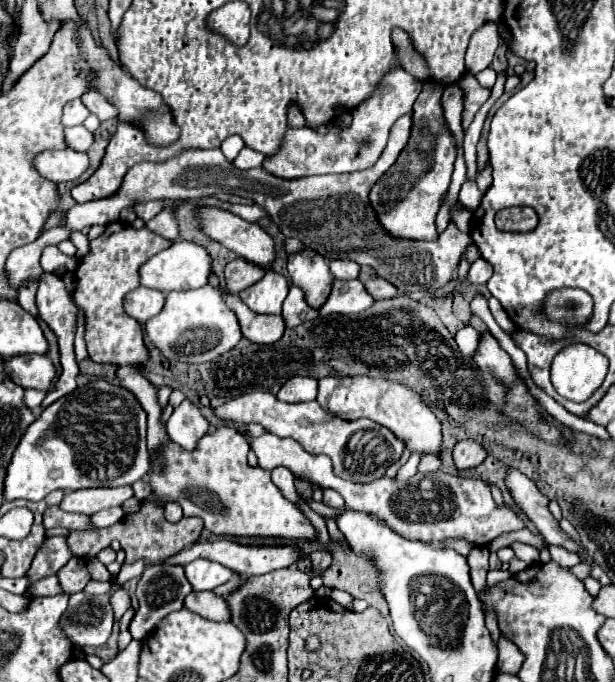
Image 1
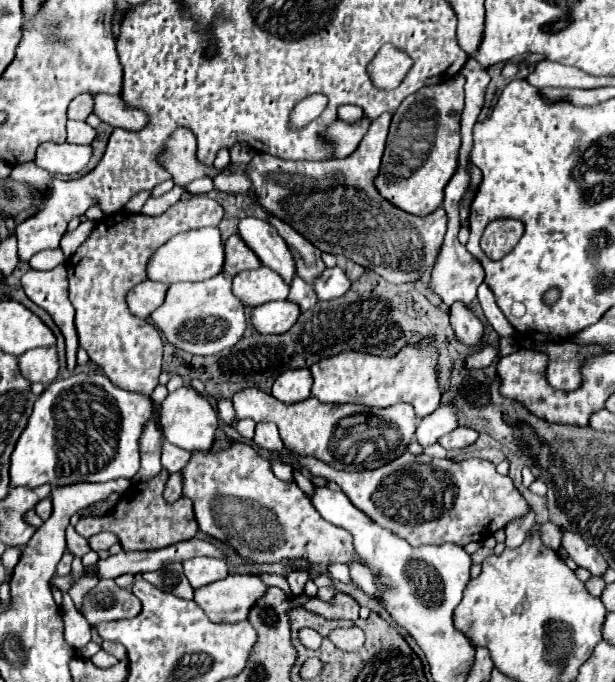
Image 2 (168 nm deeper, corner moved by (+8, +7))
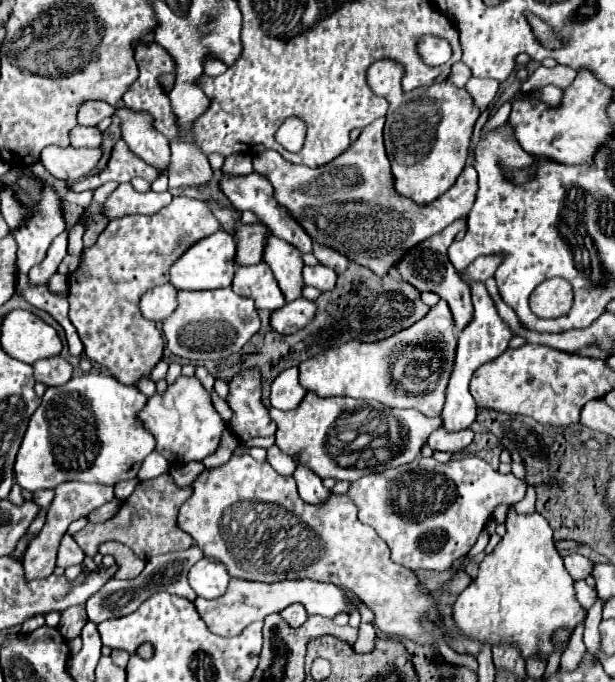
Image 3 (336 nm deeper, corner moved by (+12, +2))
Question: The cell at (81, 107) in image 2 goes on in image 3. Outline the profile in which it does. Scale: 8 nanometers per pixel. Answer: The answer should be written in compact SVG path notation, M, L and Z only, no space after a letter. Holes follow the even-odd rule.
M86 101L78 111L78 123L80 125L98 125L102 119L114 115L114 107L102 101Z

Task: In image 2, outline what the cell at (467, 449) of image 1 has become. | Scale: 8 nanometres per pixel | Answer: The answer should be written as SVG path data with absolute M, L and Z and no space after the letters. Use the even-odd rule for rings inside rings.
M460 426L460 428L452 430L450 434L442 436L442 438L438 440L438 444L440 444L442 448L446 448L446 450L456 450L456 448L466 448L466 446L474 444L476 438L478 438L478 432L476 432L476 430Z

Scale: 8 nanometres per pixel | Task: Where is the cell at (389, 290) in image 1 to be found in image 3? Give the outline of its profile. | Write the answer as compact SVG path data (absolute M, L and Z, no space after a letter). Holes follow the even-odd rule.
M316 243L316 245L314 245L314 255L316 255L316 259L318 259L322 265L334 269L336 273L344 273L344 269L346 269L346 265L348 265L348 259L346 259L342 253L338 253L338 251L334 251L332 247L328 247L328 245Z

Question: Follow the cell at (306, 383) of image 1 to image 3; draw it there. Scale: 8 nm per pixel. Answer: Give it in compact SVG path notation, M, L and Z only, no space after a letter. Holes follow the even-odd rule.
M290 367L274 379L270 403L276 409L288 411L288 409L296 409L304 399L304 395L306 395L306 389L298 383L298 369Z

